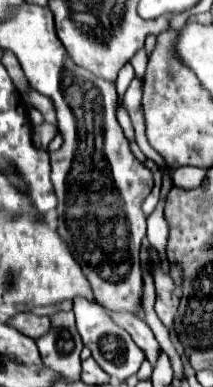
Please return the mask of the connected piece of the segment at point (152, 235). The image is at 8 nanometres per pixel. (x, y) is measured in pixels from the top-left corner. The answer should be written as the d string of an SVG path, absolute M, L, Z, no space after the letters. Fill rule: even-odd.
M160 198L156 210L148 216L148 242L154 248L160 250L162 270L169 272L170 263L166 254L164 254L164 246L166 246L166 240L168 240L168 222L164 218L164 204L166 204L166 198Z

